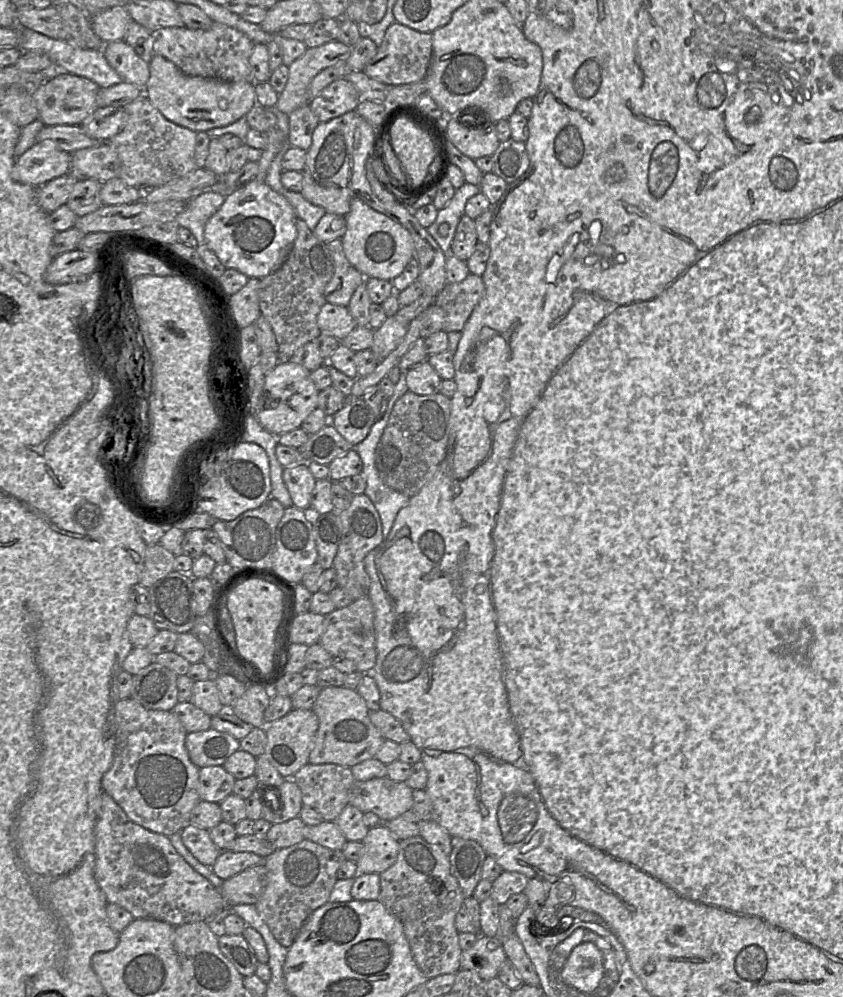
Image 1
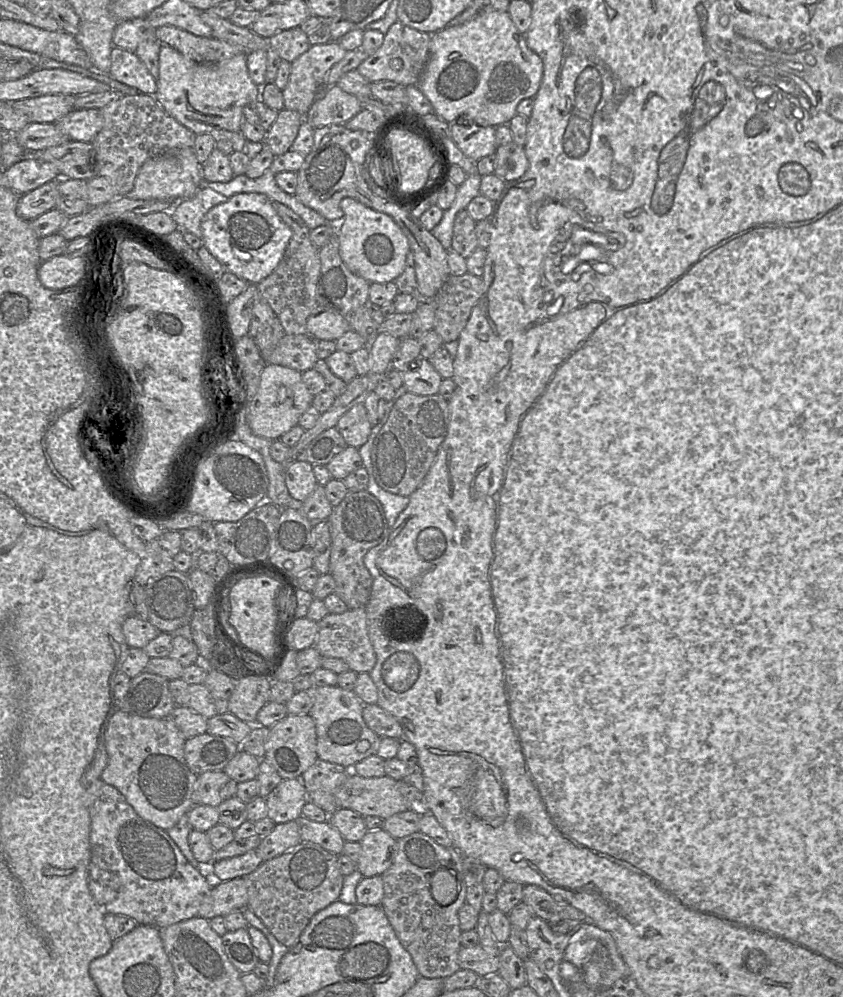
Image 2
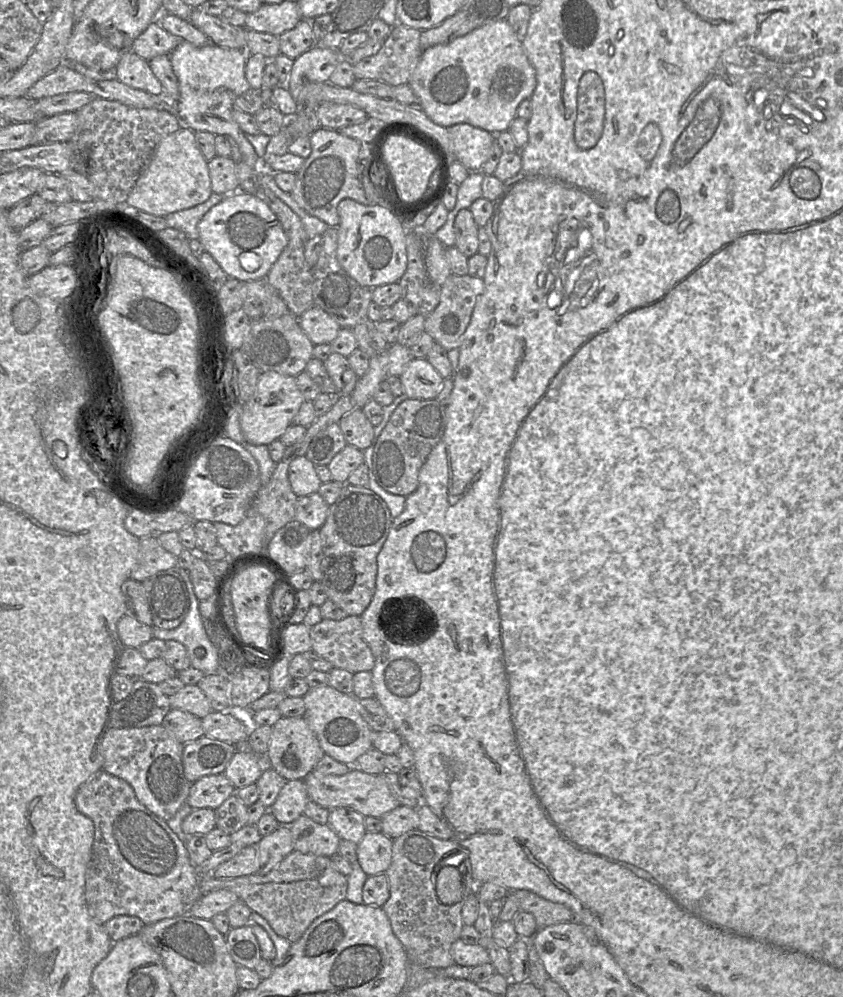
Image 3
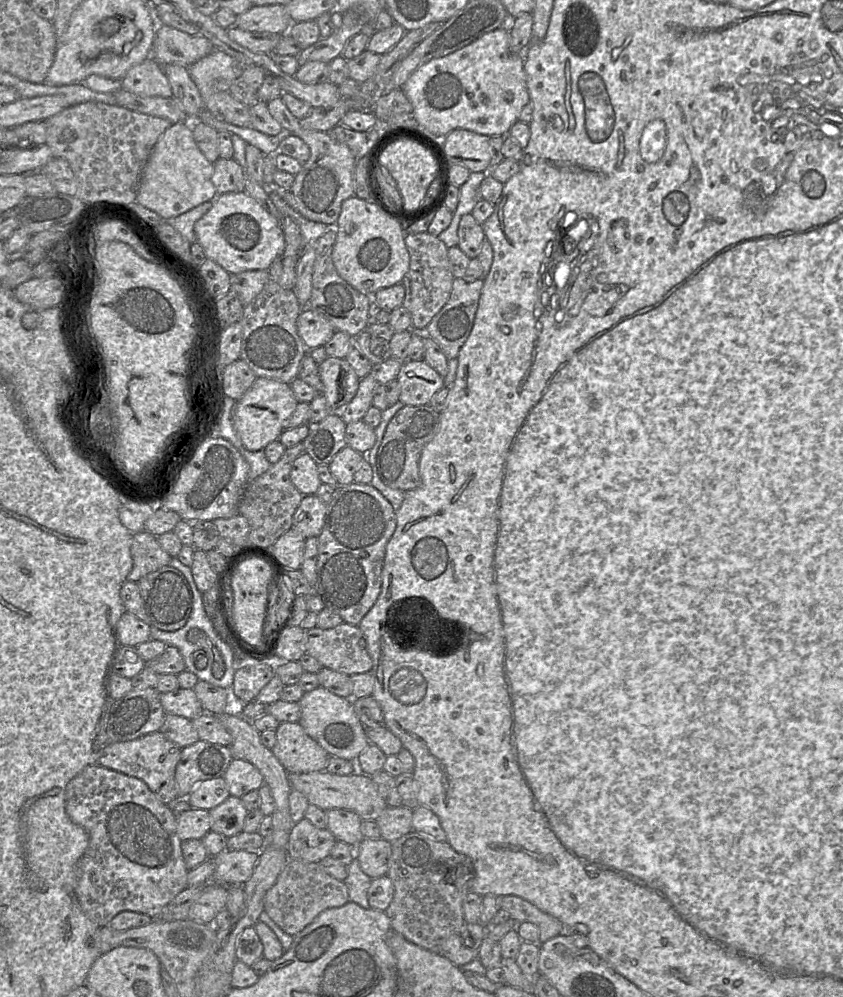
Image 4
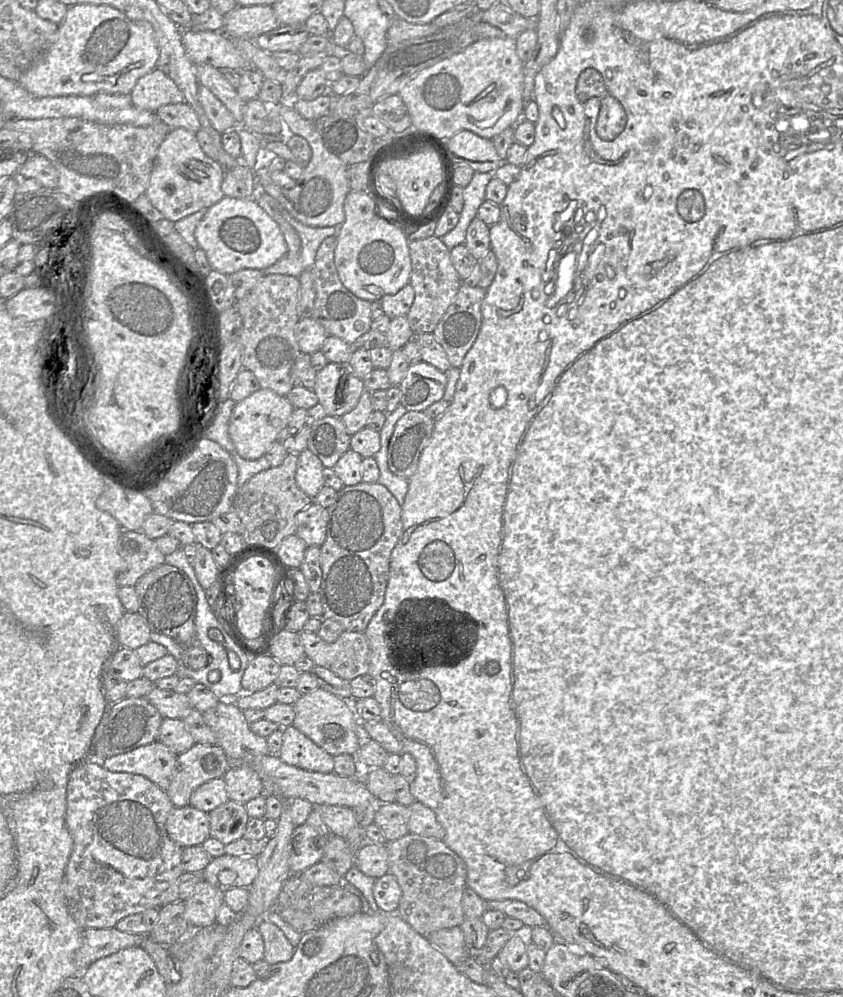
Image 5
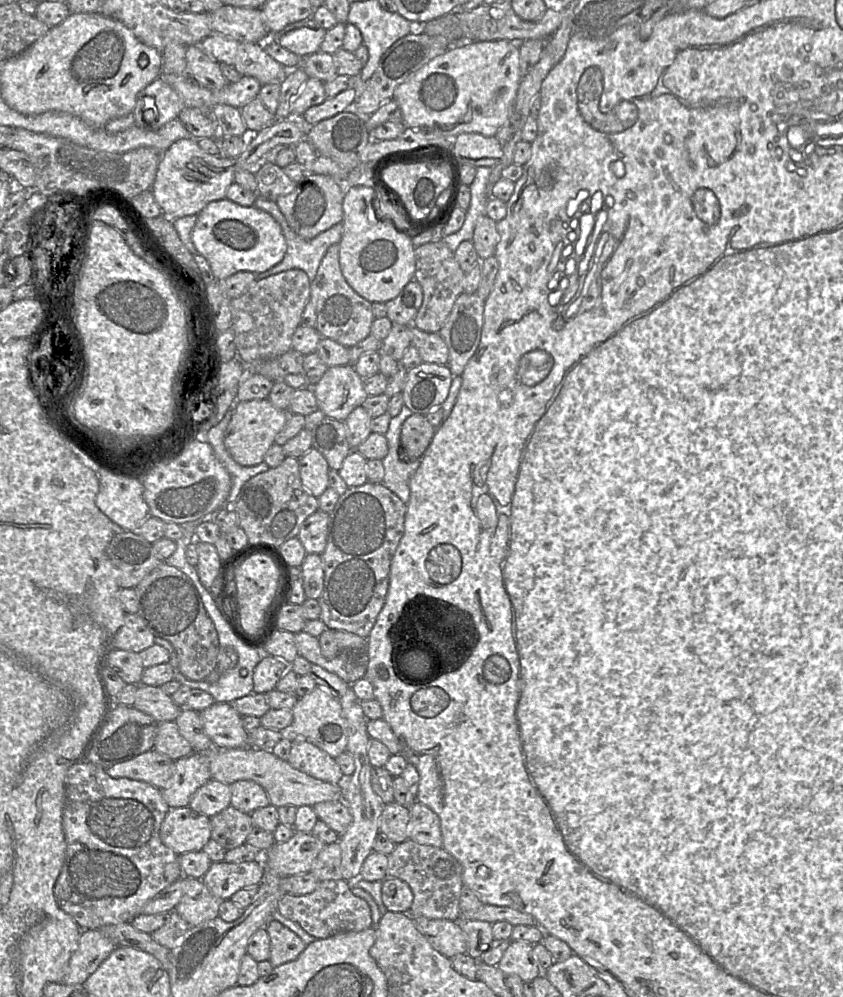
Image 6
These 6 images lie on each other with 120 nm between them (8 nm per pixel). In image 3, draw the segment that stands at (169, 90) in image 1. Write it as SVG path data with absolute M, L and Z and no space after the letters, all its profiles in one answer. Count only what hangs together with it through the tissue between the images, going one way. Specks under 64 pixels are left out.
M182 41L169 54L179 83L175 113L194 132L207 131L214 135L231 136L238 144L242 160L251 167L260 167L260 159L254 147L233 118L235 99L251 88L245 77L247 56L245 50L229 49L213 43L196 47Z

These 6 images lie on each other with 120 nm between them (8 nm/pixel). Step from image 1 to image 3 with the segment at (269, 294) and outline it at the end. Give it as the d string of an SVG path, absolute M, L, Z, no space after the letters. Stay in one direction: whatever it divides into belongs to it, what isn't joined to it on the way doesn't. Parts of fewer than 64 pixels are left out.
M258 174L258 189L257 189L257 192L255 193L255 195L257 197L259 197L260 199L262 199L268 205L268 207L272 210L272 212L277 216L277 218L278 218L283 230L284 230L284 233L287 237L287 245L283 249L283 251L281 252L281 254L279 255L276 262L271 267L270 271L268 272L268 274L266 276L266 280L277 291L277 293L280 295L280 297L283 299L283 301L285 302L285 304L288 307L289 312L296 317L300 317L307 309L309 309L311 306L313 306L313 268L307 264L307 262L305 260L305 256L304 256L305 244L308 240L308 236L307 236L306 231L303 227L301 219L283 201L281 201L279 198L277 198L277 196L275 196L275 194L267 186L260 186L259 185L259 174Z

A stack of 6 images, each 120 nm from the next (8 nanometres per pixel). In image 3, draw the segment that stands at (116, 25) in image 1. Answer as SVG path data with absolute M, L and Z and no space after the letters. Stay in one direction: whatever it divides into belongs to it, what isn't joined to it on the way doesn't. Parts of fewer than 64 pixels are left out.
M155 19L133 41L130 51L150 61L159 55L169 55L182 41L181 37L164 30Z

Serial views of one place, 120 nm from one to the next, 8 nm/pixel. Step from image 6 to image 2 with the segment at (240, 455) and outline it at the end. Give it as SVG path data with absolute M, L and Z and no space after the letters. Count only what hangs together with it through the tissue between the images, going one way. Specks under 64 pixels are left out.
M266 364L258 390L248 405L247 424L254 435L279 440L283 434L298 425L301 415L312 405L313 397L302 380L302 372L286 366Z

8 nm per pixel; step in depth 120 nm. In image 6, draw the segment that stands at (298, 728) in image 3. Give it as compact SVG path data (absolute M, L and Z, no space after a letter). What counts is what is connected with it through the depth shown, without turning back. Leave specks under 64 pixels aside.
M292 736L290 765L319 780L341 785L345 777L336 760L303 737Z

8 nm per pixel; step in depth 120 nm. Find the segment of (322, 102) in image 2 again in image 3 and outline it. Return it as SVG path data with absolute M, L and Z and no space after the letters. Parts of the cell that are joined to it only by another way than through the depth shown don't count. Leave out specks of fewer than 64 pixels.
M322 103L316 109L316 115L321 128L339 130L342 127L360 124L368 115L349 104Z

